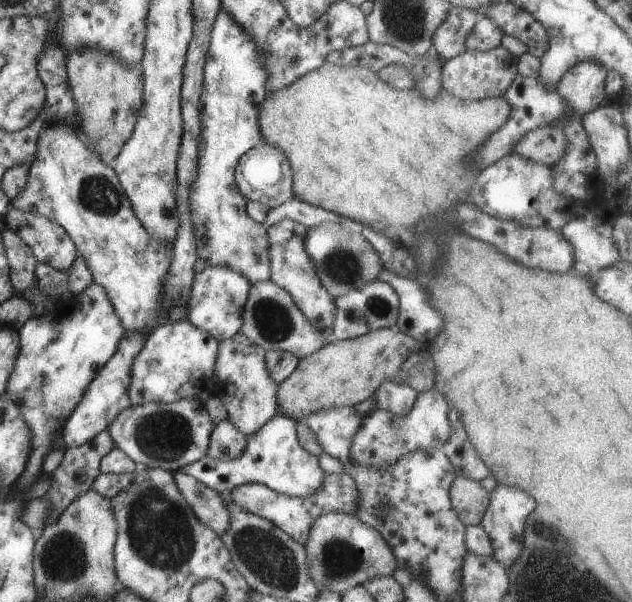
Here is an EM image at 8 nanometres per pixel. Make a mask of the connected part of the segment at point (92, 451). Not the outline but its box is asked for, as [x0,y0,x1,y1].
[44,429,115,525]

